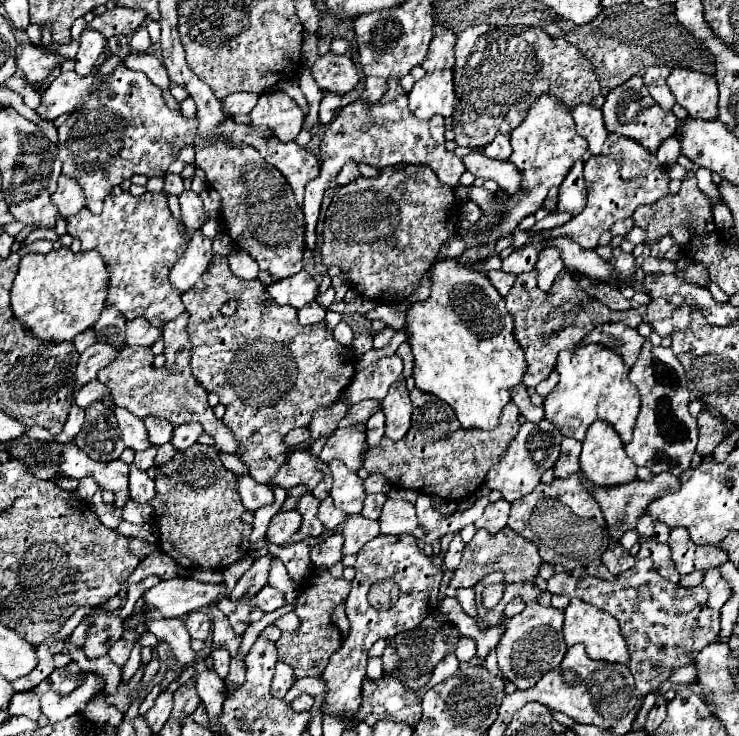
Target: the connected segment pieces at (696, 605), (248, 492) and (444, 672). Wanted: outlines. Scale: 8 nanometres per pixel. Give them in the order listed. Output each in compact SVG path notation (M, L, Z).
M649 558L637 560L635 566L617 576L615 582L589 576L585 566L563 570L549 578L547 590L569 598L581 596L583 602L589 602L619 620L631 654L629 668L635 678L635 692L639 700L655 692L675 668L691 664L691 660L687 660L687 652L701 652L707 644L713 644L719 638L721 612L707 608L707 590L703 586L673 586L655 572Z
M249 474L247 476L235 476L237 478L237 492L241 496L241 502L247 510L255 510L261 506L267 506L273 502L273 492L269 486L263 486L255 482Z
M450 653L434 669L429 684L417 691L417 697L422 698L429 688L437 685L445 678L455 675L457 672L459 672L459 661L454 653Z

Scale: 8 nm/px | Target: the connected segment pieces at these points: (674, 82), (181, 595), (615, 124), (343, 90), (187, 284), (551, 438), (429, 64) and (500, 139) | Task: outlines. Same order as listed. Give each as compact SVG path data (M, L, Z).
M673 68L667 80L677 104L687 110L689 116L701 120L717 118L717 80L689 68Z
M177 576L149 588L145 592L145 604L155 606L165 618L181 618L183 614L209 606L219 594L223 594L223 584L203 584Z
M633 76L625 84L621 84L609 92L609 96L605 98L605 106L603 106L603 118L605 118L607 132L615 132L615 134L627 136L631 140L639 140L639 144L643 144L643 148L647 148L647 152L651 152L651 154L657 154L663 140L675 136L675 132L677 132L675 114L665 112L659 104L655 104L655 100L649 96L641 76Z
M331 50L323 56L317 56L313 64L313 78L325 92L347 94L359 84L359 72L349 56L333 54Z
M195 232L187 244L187 250L183 256L175 262L171 270L171 284L179 288L181 292L187 292L193 288L193 284L201 278L201 274L207 270L211 254L211 238L207 238L203 232Z
M541 420L539 424L531 424L531 422L521 424L519 434L511 442L503 460L499 460L499 464L493 466L491 472L487 474L487 486L491 490L503 492L503 498L509 502L515 502L515 500L527 496L541 482L543 472L553 468L553 464L557 462L561 440L563 440L561 432L549 420Z
M435 26L435 38L429 44L425 62L421 64L425 72L435 72L435 70L445 70L455 66L455 32L451 26Z
M509 134L495 136L495 140L491 144L487 144L487 148L483 148L483 154L489 158L497 158L497 160L509 160L509 156L511 156Z

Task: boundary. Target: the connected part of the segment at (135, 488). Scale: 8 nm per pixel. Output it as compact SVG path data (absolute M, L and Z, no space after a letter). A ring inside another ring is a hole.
M131 464L129 474L129 488L131 488L131 500L137 504L149 504L155 498L155 482L141 470L137 470Z

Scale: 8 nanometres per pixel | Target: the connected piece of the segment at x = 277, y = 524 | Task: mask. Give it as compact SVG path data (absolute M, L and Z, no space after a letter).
M297 510L279 512L279 514L273 516L273 520L269 524L267 538L273 544L285 544L299 530L299 522L301 522L301 514Z

